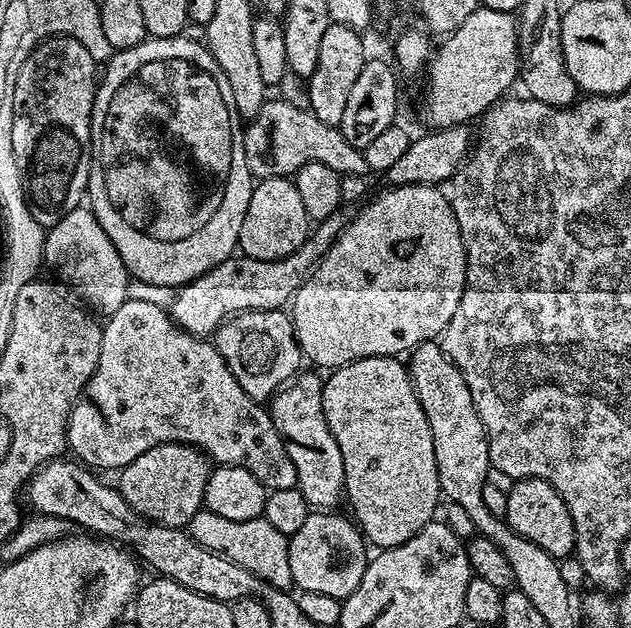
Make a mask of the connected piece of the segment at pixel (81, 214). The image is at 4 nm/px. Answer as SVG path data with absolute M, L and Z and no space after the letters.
M80 207L69 211L65 219L46 230L43 238L43 259L46 268L51 268L56 273L54 276L64 286L72 285L88 301L86 304L92 310L100 309L103 315L110 315L117 311L117 307L121 307L121 303L129 300L128 271L123 266L117 247L113 247L109 235L105 235L101 223L90 208Z

